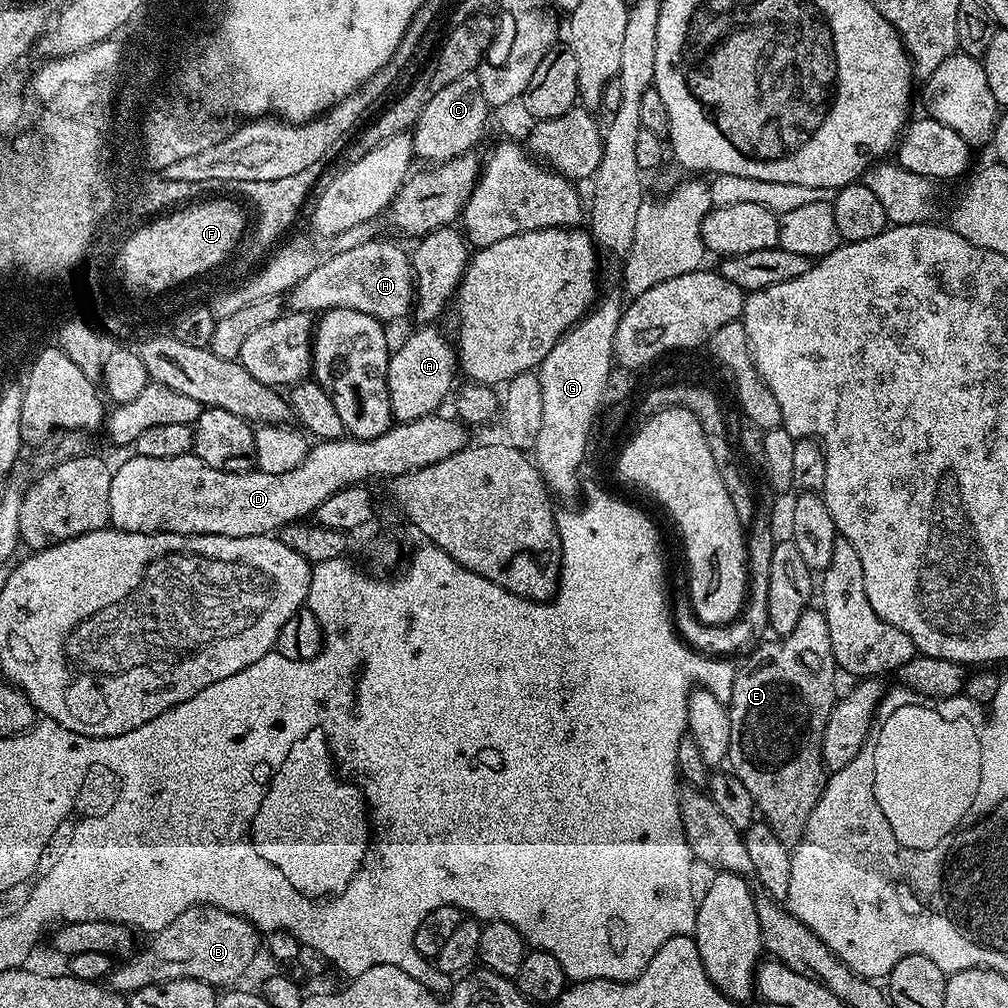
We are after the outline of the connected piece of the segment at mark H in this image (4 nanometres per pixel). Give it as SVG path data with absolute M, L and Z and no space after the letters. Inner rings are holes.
M384 238L374 239L364 246L355 247L354 250L342 250L342 254L334 254L329 260L314 266L314 270L310 270L310 274L306 274L302 282L293 286L287 293L286 304L294 312L319 314L327 312L329 308L345 308L370 314L381 322L400 320L414 308L414 277L409 253L404 253L396 244L387 244Z

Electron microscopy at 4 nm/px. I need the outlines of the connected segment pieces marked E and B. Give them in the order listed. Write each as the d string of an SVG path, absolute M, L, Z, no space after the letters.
M809 606L798 618L798 626L790 634L772 641L761 643L755 650L747 653L744 665L736 668L732 687L732 698L727 701L730 714L730 754L726 764L732 775L736 776L750 790L756 803L756 811L778 834L782 846L790 850L802 842L806 834L806 822L818 806L818 798L824 795L829 773L822 758L822 736L830 710L836 704L836 676L838 669L834 650L830 646L830 630L826 618L819 607Z
M210 904L187 908L174 918L174 922L170 922L170 926L155 933L149 940L152 941L145 948L143 945L134 955L113 967L110 973L112 991L131 994L151 984L171 980L201 980L213 986L232 986L251 966L256 947L262 944L258 929L250 921L240 914L230 914Z

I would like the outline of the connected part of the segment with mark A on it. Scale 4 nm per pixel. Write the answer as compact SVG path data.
M420 326L404 340L400 349L393 351L388 357L388 393L390 394L390 406L392 418L396 422L420 420L423 416L431 416L441 411L440 403L448 396L452 383L458 377L458 361L453 341L448 340L436 329L436 326Z

